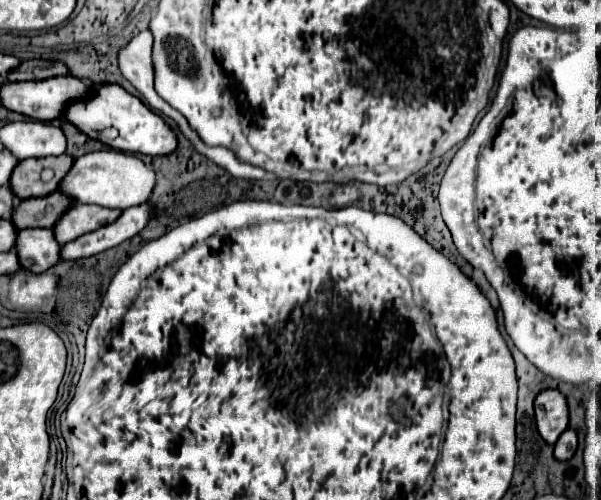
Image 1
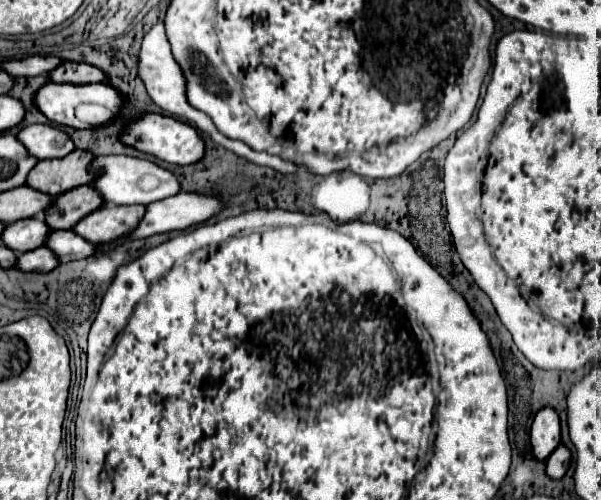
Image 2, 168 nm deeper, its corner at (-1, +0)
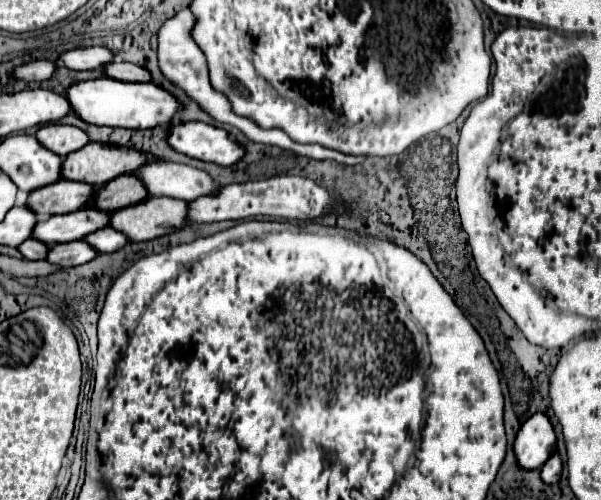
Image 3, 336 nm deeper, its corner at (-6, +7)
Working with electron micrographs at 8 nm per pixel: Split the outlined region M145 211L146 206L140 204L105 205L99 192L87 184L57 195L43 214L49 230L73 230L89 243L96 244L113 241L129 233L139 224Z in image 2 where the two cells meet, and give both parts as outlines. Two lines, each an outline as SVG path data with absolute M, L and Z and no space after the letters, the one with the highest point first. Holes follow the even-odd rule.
M91 184L74 187L57 195L44 211L45 224L49 230L72 230L85 215L101 208L104 202Z
M136 204L136 205L105 205L101 206L101 208L95 209L95 211L89 213L89 215L85 215L83 219L79 220L76 223L72 230L79 236L89 241L89 243L103 243L116 240L118 236L124 236L129 231L133 230L141 218L143 218L143 214L145 214L146 206Z

